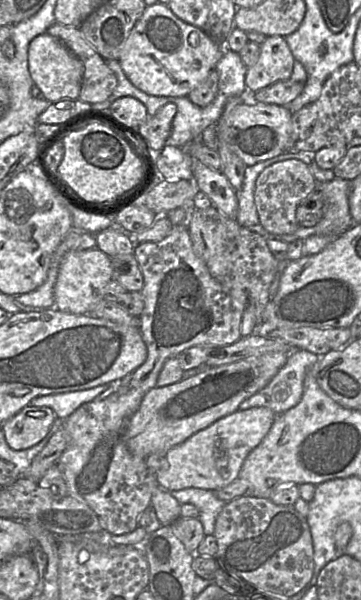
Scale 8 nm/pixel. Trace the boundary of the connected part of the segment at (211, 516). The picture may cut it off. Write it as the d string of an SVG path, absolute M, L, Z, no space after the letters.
M201 488L169 492L180 504L193 504L199 510L198 519L202 523L205 535L213 535L216 518L226 502L219 499L214 491Z

